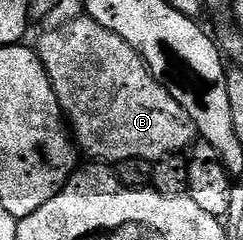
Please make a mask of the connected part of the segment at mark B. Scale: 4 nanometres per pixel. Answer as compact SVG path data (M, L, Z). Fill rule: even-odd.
M87 16L70 20L62 24L62 28L45 29L43 33L38 53L46 68L46 76L50 76L54 96L58 96L58 104L64 109L75 145L92 157L89 159L115 164L141 158L153 163L167 154L187 151L197 141L196 126L186 108L182 108L182 104L178 104L178 100L174 100L174 96L170 96L170 92L158 84L155 76L148 71L144 57L134 52L134 48L130 48L122 36L110 32L110 28L102 28L102 24Z

